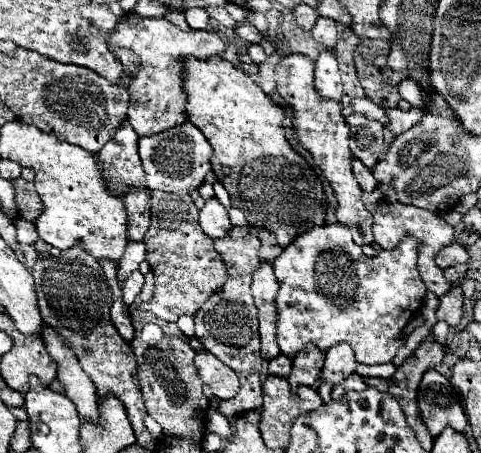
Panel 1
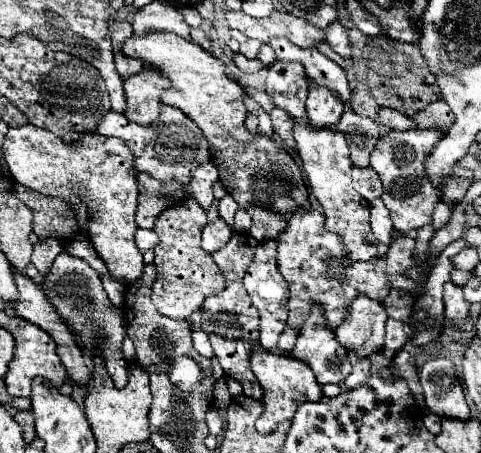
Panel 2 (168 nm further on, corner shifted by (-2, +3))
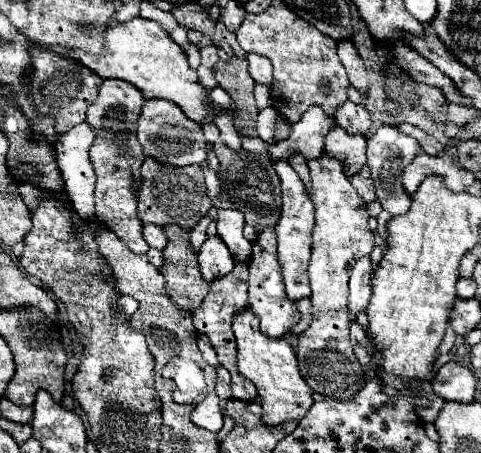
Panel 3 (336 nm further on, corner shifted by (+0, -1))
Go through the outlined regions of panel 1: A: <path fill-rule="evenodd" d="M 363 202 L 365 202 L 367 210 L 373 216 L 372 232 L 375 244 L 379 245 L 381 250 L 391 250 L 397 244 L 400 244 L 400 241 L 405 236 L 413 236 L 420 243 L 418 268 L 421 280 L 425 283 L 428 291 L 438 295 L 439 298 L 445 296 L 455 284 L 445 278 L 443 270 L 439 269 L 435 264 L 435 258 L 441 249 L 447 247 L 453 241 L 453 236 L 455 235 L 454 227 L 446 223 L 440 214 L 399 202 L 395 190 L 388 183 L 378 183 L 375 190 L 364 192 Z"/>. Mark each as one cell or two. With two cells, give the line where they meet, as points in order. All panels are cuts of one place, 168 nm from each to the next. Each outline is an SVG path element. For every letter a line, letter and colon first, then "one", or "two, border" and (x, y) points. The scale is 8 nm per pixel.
A: one

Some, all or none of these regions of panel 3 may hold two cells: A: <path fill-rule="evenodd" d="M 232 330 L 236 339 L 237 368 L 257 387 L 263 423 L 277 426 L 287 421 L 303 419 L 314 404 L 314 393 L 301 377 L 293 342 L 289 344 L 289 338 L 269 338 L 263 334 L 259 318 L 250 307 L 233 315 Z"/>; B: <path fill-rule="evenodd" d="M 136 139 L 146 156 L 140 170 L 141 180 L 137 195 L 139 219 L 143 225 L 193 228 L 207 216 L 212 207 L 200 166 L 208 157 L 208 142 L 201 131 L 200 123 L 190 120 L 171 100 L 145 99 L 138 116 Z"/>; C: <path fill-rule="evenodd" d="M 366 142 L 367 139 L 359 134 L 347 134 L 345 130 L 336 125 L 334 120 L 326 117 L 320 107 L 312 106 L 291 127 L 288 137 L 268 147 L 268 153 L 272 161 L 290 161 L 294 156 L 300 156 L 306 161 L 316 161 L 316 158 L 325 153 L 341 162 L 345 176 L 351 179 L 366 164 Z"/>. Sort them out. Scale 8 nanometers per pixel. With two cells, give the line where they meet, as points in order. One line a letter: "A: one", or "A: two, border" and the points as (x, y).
A: one
B: two, border (146, 157), (173, 165), (199, 165)
C: two, border (336, 125), (324, 136), (323, 152)

